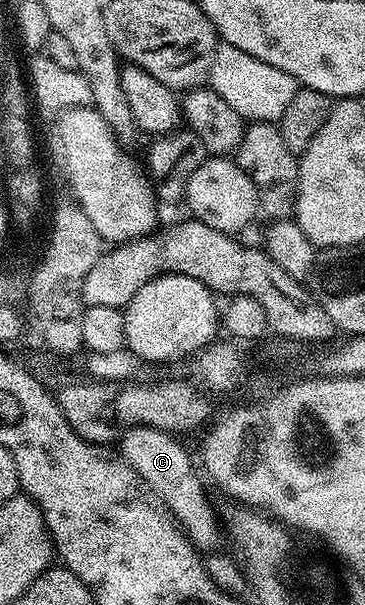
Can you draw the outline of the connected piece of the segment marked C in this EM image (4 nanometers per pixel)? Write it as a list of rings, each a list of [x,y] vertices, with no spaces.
[[[135,426],[134,429],[125,430],[119,435],[119,442],[120,457],[128,462],[130,468],[134,468],[140,479],[152,489],[152,493],[176,519],[176,523],[191,540],[192,545],[201,552],[219,551],[220,538],[222,542],[222,522],[218,517],[218,510],[212,507],[211,500],[204,495],[205,479],[197,463],[196,466],[192,463],[191,456],[180,444],[181,439],[158,428]]]

